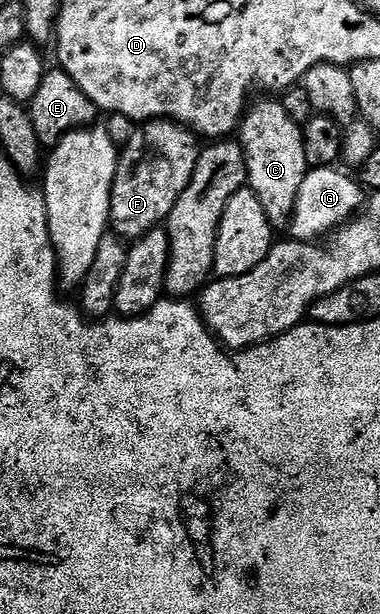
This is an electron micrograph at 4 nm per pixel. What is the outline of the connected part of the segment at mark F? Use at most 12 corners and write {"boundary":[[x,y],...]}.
{"boundary":[[164,126],[155,152],[119,149],[110,228],[135,242],[190,186],[189,133]]}

